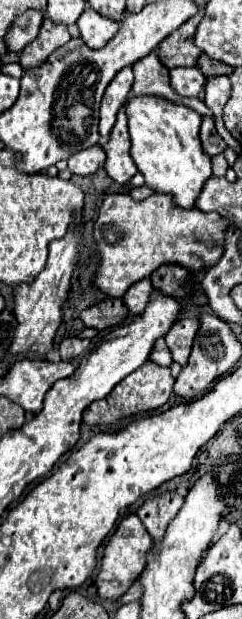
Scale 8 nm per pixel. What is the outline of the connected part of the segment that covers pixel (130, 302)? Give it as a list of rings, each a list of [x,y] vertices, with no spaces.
[[[144,278],[144,280],[130,286],[130,290],[124,294],[122,302],[132,314],[140,316],[148,304],[148,300],[150,300],[150,292],[152,292],[152,284],[148,278]]]

